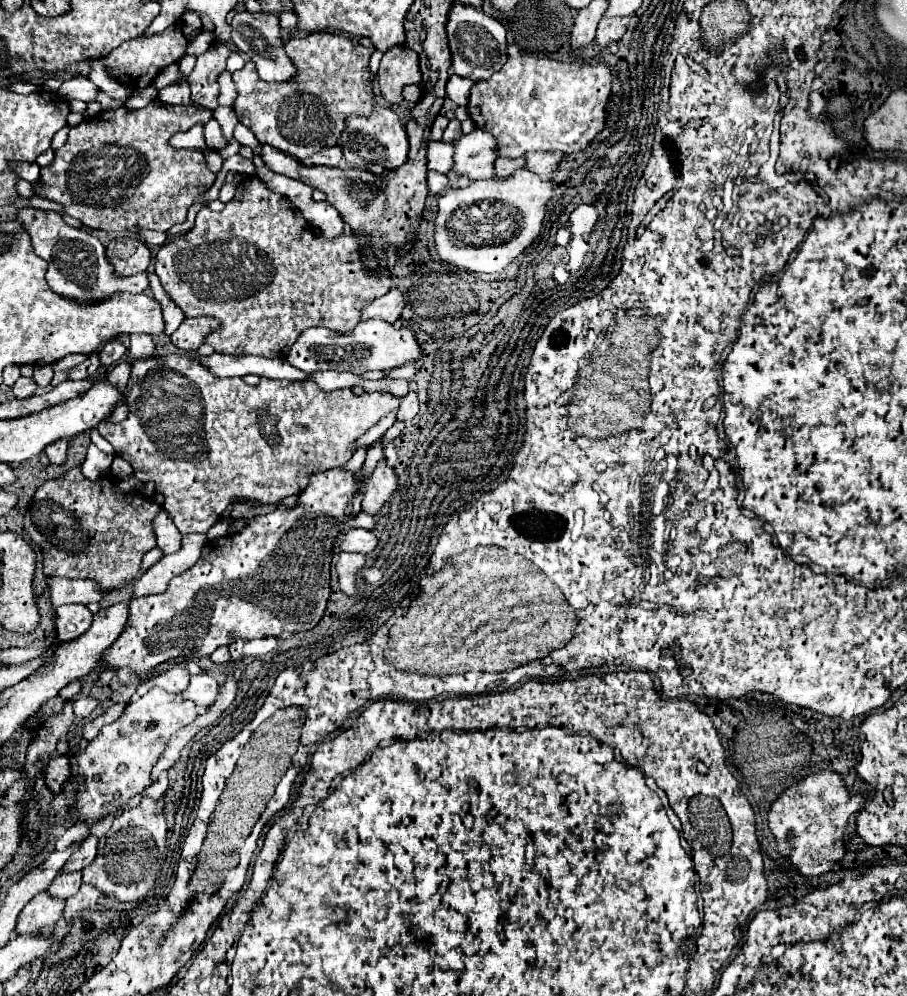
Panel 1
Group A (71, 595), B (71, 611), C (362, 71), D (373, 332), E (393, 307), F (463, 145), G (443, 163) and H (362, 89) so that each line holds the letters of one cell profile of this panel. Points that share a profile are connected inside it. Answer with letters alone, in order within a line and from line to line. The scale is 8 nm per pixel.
A
B
C H
D
E
F
G

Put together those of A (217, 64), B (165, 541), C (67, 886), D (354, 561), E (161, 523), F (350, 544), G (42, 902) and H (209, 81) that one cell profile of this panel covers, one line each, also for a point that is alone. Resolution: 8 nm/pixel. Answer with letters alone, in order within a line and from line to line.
A H
B E
C
D
F
G

